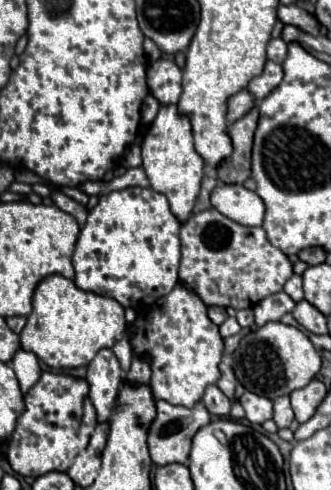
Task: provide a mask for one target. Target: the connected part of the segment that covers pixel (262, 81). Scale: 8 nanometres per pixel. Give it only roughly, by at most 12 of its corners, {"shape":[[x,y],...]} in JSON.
{"shape":[[268,60],[264,72],[250,80],[256,100],[268,96],[282,82],[282,66]]}

